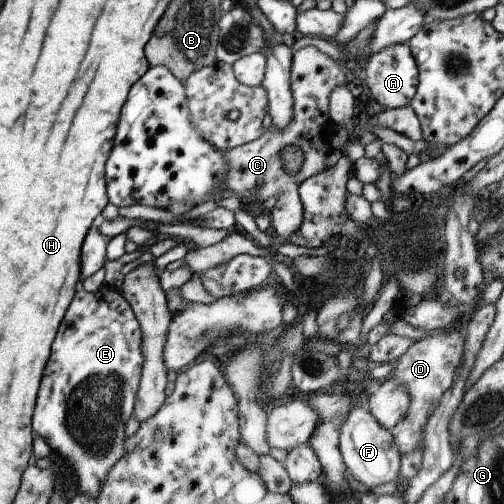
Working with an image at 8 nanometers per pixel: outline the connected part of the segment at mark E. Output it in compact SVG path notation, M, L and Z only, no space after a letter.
M80 284L75 298L62 320L56 340L52 344L52 354L42 376L38 402L34 410L32 426L41 438L62 457L62 462L72 465L71 476L77 481L78 492L87 493L97 500L101 485L112 466L125 456L125 425L133 416L135 399L141 380L143 353L141 327L133 309L124 297L102 295L100 291L86 292Z

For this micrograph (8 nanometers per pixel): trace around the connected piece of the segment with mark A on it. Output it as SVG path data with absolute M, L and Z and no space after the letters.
M398 44L378 52L368 60L365 69L366 84L382 107L400 109L412 103L419 84L419 71L408 44Z

